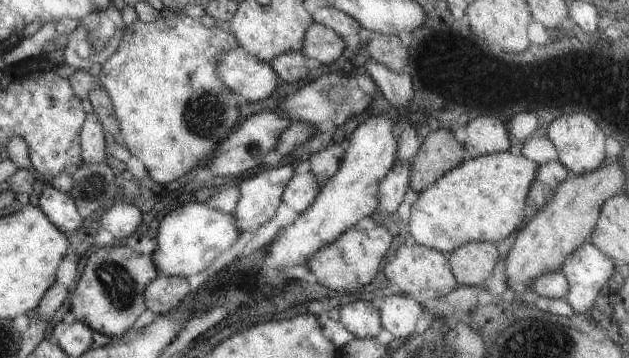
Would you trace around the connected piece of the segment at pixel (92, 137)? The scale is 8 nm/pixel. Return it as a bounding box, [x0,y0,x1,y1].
[79,113,106,164]

